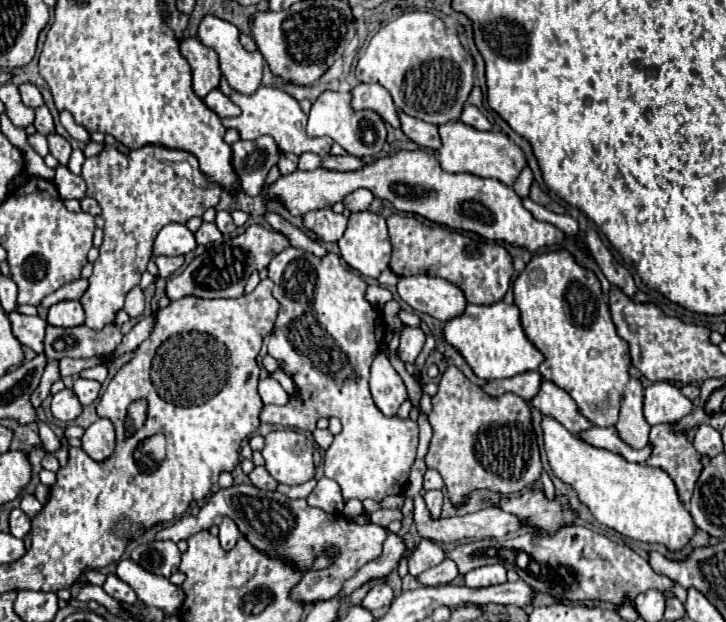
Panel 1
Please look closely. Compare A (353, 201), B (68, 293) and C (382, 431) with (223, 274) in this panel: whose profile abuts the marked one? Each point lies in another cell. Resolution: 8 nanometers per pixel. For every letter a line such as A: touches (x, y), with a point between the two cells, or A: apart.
A: apart
B: apart
C: touches (277, 254)

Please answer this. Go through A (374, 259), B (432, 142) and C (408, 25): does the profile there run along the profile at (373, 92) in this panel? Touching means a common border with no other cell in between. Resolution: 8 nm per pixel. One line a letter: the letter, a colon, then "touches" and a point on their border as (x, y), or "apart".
A: apart
B: touches (398, 118)
C: touches (384, 88)

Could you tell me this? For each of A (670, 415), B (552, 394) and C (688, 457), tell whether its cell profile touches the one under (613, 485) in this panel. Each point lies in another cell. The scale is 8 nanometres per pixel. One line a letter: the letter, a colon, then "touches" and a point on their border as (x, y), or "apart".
A: apart
B: touches (560, 423)
C: touches (672, 481)

